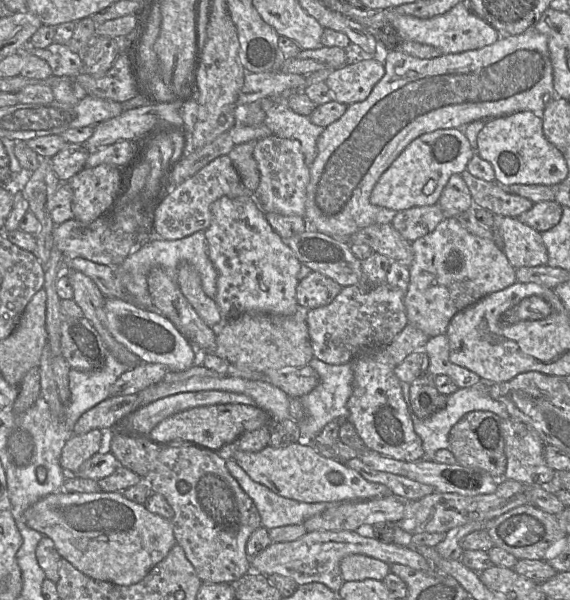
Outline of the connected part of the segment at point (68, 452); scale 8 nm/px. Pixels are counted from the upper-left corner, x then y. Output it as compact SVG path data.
M100 429L72 435L61 451L60 464L67 474L75 474L79 467L90 457L99 453L102 440Z

